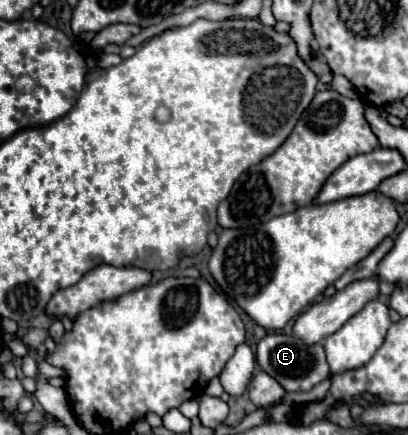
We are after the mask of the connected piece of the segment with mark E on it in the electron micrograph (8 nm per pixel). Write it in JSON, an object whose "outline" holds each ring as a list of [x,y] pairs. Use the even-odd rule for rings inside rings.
{"outline":[[[267,334],[257,344],[257,364],[263,372],[275,378],[287,392],[309,392],[313,386],[329,378],[329,364],[321,344],[305,344],[293,334]]]}

